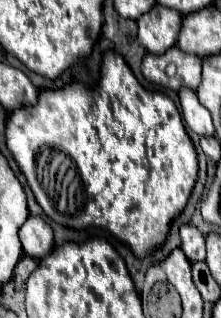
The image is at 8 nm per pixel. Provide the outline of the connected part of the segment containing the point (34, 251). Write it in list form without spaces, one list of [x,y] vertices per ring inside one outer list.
[[[28,216],[28,220],[20,228],[20,242],[28,256],[42,260],[52,252],[54,246],[52,228],[40,216]]]

